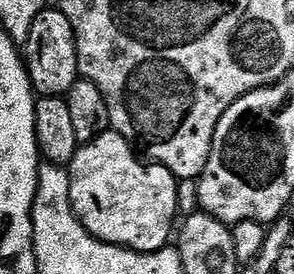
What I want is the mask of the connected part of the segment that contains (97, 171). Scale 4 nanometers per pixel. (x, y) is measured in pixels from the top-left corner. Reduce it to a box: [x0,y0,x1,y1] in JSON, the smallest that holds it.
[71,129,180,251]

